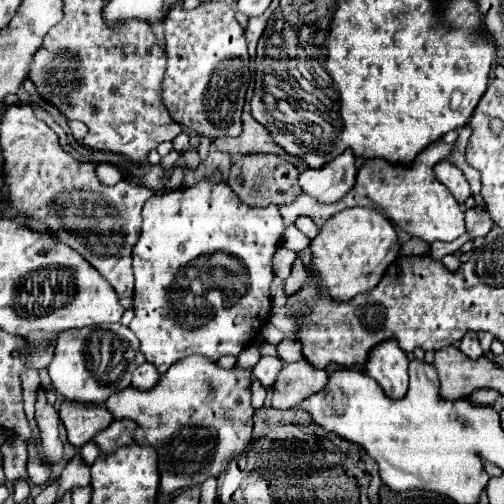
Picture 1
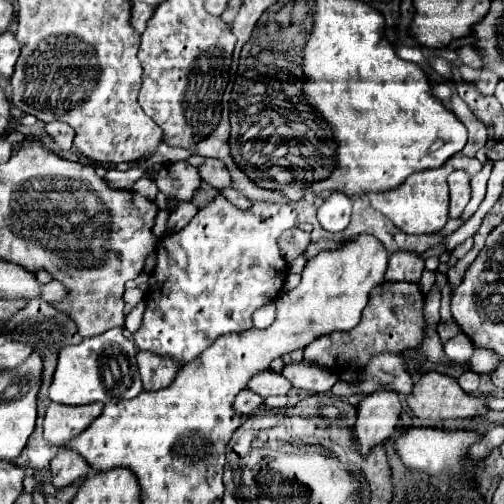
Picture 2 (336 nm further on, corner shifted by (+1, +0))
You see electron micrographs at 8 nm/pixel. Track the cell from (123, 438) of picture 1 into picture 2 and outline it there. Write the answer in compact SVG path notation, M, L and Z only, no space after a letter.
M60 450L52 462L50 462L50 474L52 474L52 484L60 490L68 484L72 484L76 478L86 476L90 472L90 466L82 456L76 456L72 450Z

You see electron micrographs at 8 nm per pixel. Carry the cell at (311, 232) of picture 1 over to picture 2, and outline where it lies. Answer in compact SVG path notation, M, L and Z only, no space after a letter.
M290 228L278 238L278 246L282 256L286 256L286 262L292 262L296 256L304 254L306 246L310 244L310 234L300 228Z

